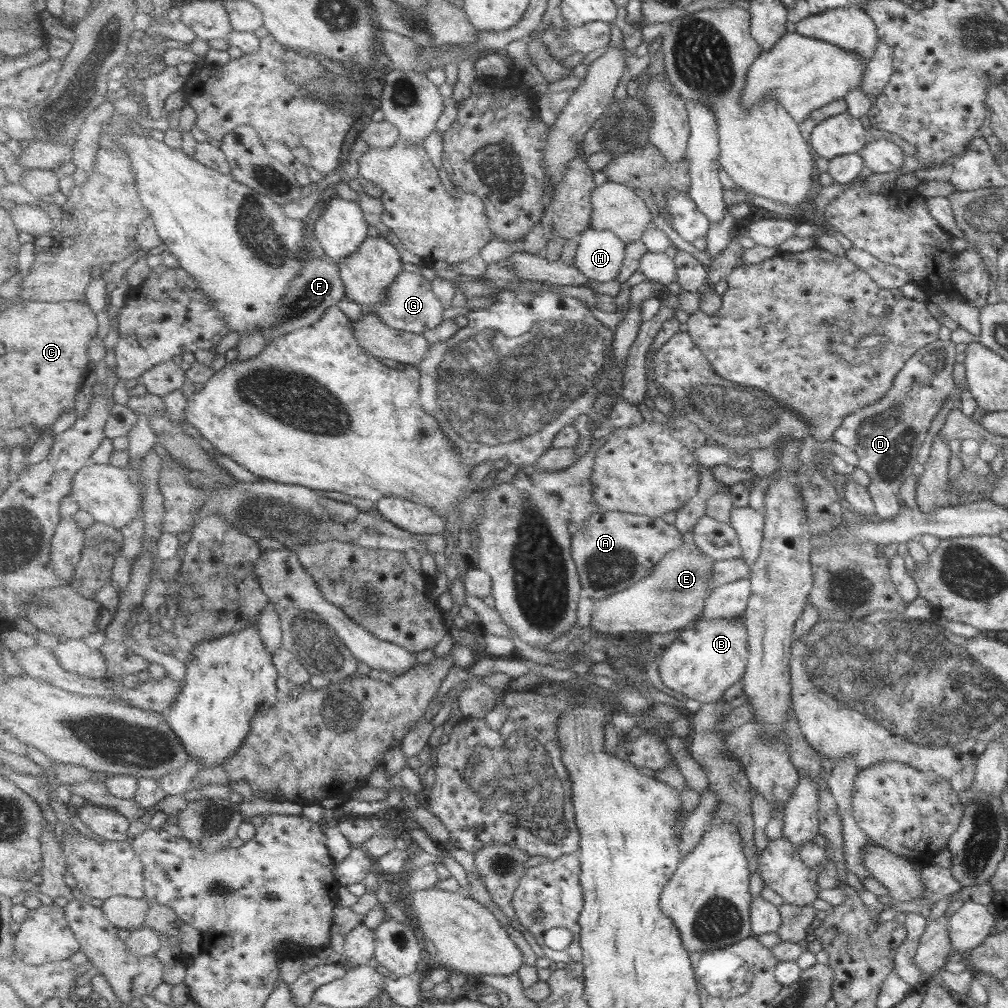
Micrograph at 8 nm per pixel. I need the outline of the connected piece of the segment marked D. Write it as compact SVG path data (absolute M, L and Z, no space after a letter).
M937 341L934 346L926 344L904 362L891 388L881 398L844 416L840 426L836 426L832 432L835 442L855 452L857 468L867 473L871 481L866 492L875 508L874 518L893 520L902 505L898 490L902 488L905 478L912 474L917 450L925 438L931 419L953 392L951 370L955 363L954 355L950 341Z

